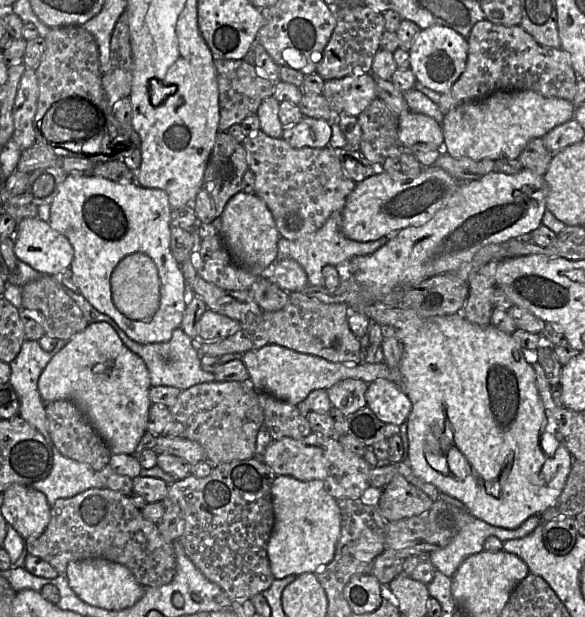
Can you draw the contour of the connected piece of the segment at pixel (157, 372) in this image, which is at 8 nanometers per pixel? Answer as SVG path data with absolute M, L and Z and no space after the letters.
M64 288L64 291L76 303L89 324L99 322L110 324L124 345L143 359L150 374L152 387L171 386L184 391L197 384L216 381L213 373L206 372L202 369L200 358L203 354L199 353L199 350L193 347L193 339L188 337L180 328L173 331L171 339L167 342L140 344L131 340L109 316L97 311L80 293L69 291L66 288Z

